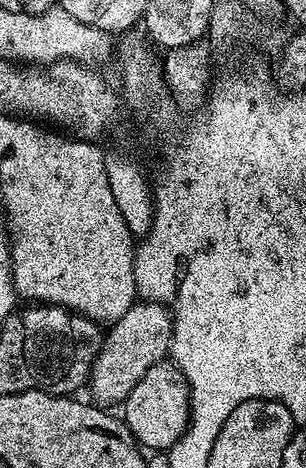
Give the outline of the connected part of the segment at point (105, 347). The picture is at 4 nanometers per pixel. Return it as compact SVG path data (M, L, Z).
M147 300L133 304L119 320L107 327L103 335L90 375L92 394L97 398L95 401L104 408L112 408L108 406L115 402L116 405L125 402L134 386L146 376L146 372L167 357L171 341L172 318L167 307Z

